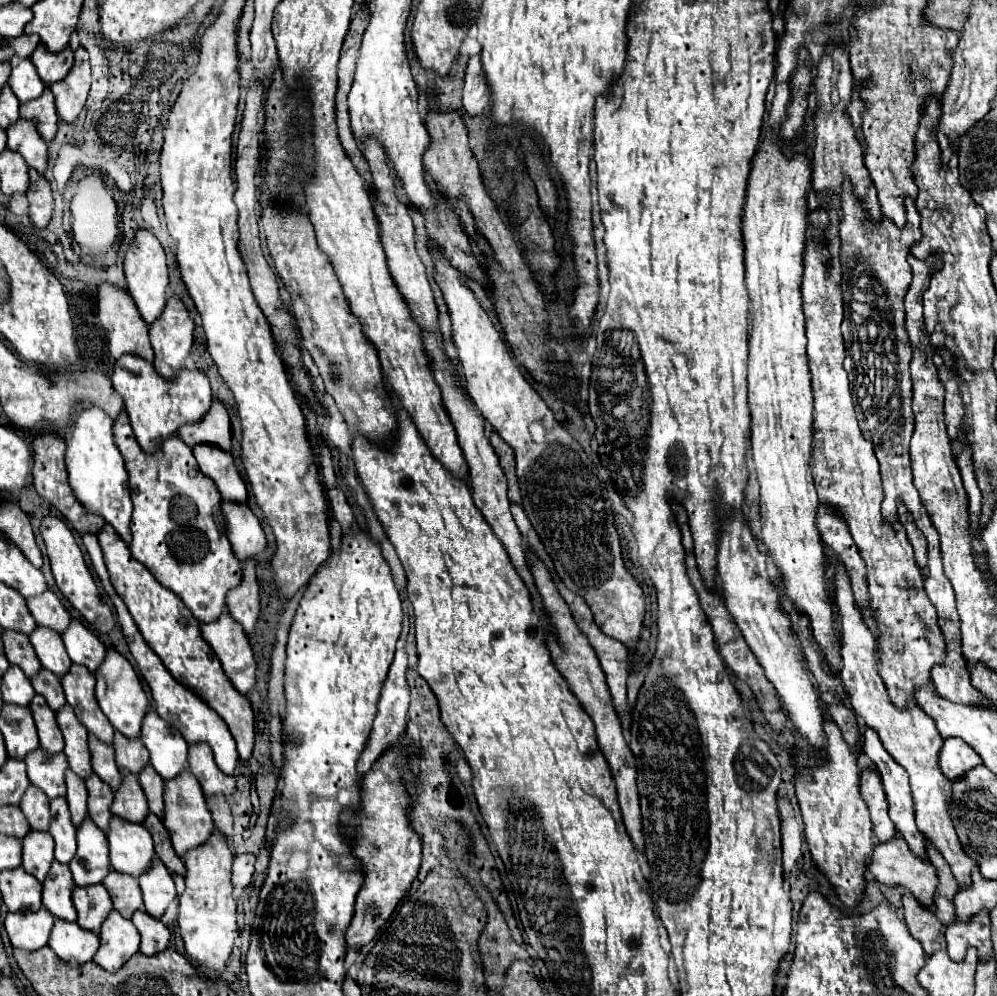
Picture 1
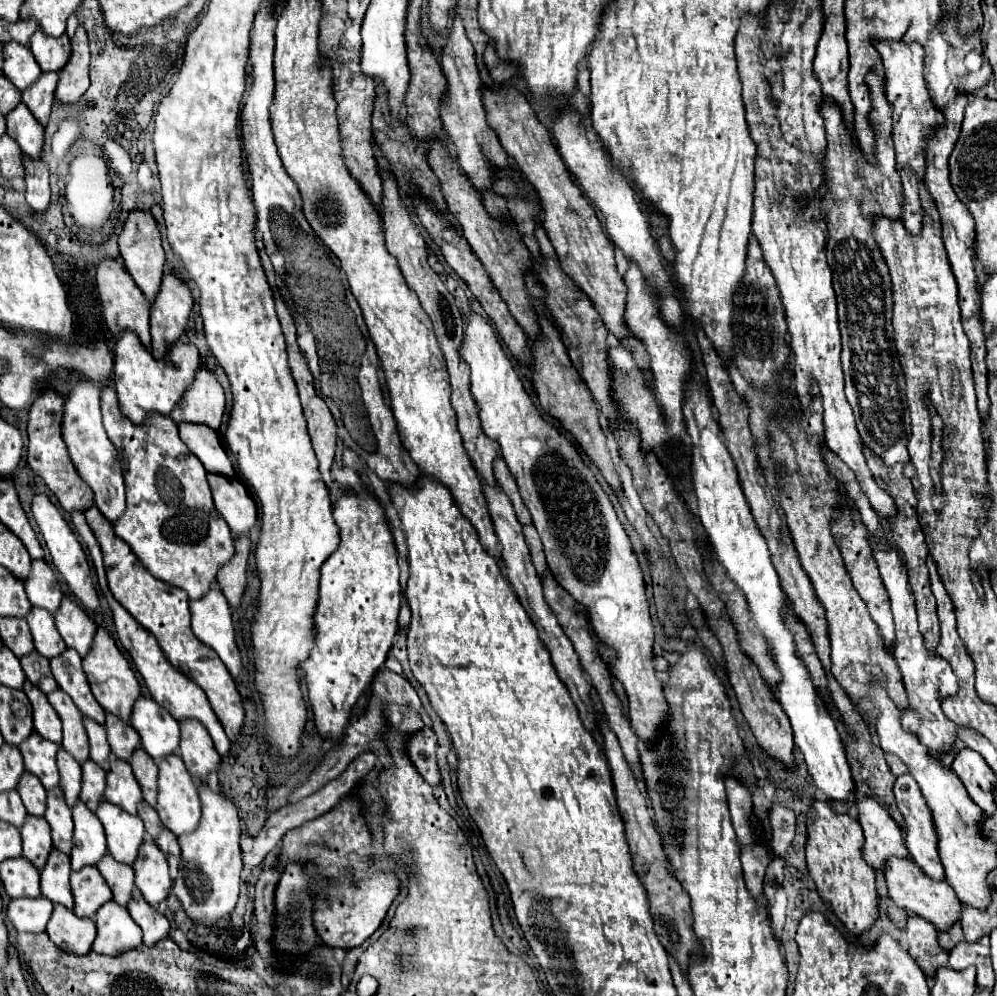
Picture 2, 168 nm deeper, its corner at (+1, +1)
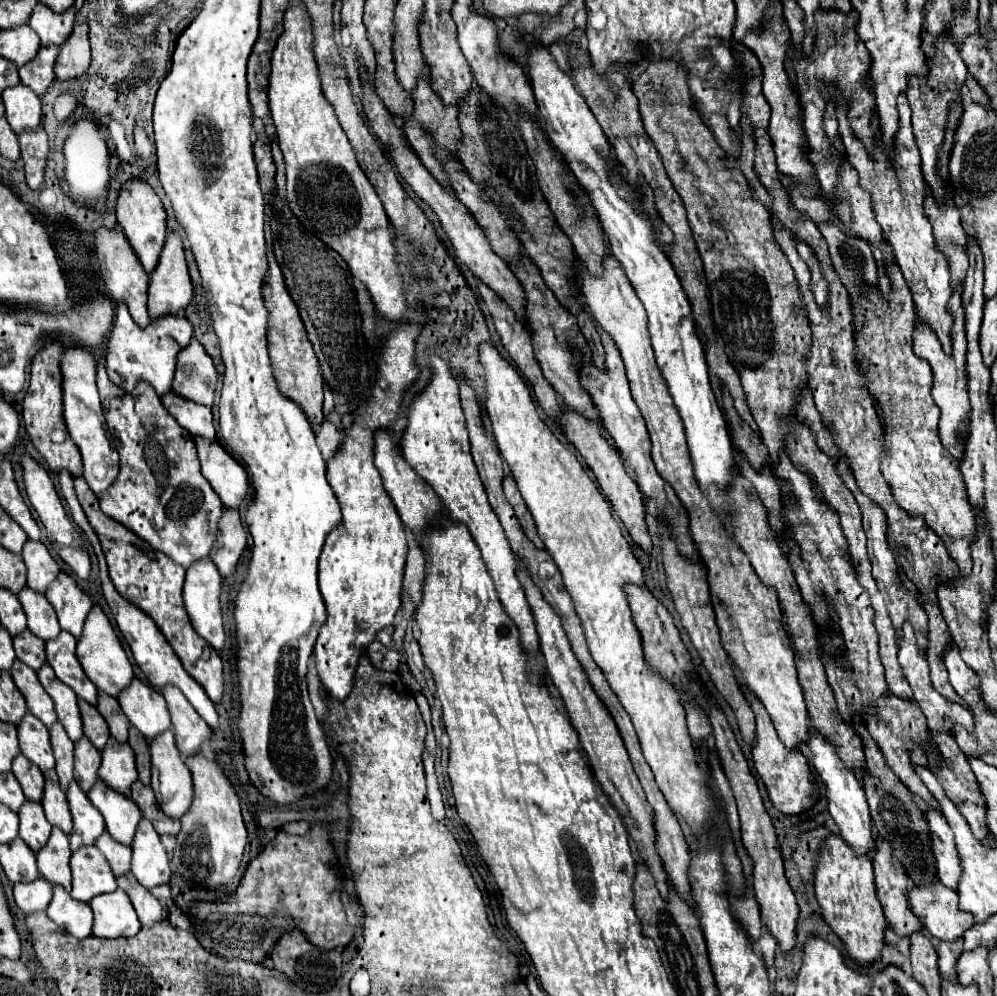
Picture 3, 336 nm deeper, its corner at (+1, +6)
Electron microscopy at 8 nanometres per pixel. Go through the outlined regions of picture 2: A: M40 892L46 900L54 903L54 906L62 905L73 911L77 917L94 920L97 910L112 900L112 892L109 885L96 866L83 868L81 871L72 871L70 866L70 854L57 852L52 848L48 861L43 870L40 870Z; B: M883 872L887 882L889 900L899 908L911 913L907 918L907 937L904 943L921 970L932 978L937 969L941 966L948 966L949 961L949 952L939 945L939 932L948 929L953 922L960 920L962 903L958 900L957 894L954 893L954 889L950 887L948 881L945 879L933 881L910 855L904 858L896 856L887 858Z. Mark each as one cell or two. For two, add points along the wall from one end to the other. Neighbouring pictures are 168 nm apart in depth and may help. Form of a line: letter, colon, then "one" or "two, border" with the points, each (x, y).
A: two, border (72, 871), (69, 876), (69, 886), (73, 897), (73, 910)
B: two, border (911, 914), (914, 913), (925, 918), (938, 932)

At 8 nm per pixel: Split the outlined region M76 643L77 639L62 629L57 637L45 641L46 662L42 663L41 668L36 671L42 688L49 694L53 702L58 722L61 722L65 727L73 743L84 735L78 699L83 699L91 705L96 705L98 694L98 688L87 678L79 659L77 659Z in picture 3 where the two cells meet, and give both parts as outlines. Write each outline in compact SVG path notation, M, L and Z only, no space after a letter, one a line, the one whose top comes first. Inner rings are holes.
M62 629L57 637L45 641L46 662L57 678L75 691L78 699L96 705L98 688L87 678L77 659L76 643L77 639Z
M48 662L42 663L36 674L42 684L42 688L49 694L53 702L58 722L61 722L65 727L73 743L77 742L84 735L84 732L78 696L75 695L75 691L57 678L55 671Z

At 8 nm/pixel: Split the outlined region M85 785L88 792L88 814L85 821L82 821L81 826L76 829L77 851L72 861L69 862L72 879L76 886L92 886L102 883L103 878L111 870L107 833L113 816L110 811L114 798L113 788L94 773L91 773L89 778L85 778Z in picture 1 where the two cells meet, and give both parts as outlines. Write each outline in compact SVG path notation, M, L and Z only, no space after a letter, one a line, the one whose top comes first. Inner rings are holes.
M91 773L89 778L85 778L85 785L88 792L87 816L90 816L91 821L102 829L103 833L108 833L113 816L110 811L114 798L113 788L94 773Z
M86 816L76 829L76 841L76 855L69 862L74 884L92 886L102 883L111 870L107 833Z

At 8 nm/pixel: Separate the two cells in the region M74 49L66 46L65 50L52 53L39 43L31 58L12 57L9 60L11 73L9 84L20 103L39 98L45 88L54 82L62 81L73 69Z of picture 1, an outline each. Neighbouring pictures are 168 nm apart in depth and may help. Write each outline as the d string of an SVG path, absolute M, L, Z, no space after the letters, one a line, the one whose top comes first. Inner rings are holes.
M42 43L36 46L31 55L31 62L47 87L50 87L50 84L54 84L54 82L62 81L62 78L67 77L70 69L73 69L73 51L71 46L66 46L65 50L52 53Z
M12 57L9 60L11 73L9 84L20 103L34 101L44 92L47 85L42 82L31 58Z

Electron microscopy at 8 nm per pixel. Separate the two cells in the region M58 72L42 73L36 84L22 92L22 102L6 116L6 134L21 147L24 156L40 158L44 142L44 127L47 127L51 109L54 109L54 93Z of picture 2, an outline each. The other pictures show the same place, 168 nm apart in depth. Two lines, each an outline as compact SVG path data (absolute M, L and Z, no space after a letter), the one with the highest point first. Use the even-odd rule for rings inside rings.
M58 72L42 73L36 84L22 92L22 103L25 103L26 108L29 108L29 112L43 127L47 127L51 109L54 109L57 83Z
M21 102L6 116L6 134L21 147L24 156L40 158L44 145L43 131L44 127L38 124L25 103Z

